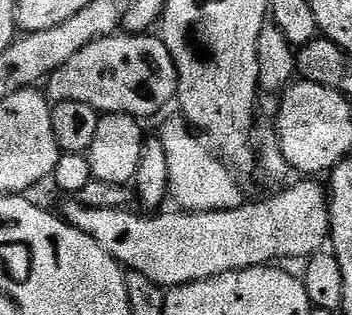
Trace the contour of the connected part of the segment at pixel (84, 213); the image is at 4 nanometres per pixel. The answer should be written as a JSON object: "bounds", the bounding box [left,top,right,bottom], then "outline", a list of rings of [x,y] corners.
{"bounds":[63,178,329,288],"outline":[[[301,178],[298,184],[285,188],[274,194],[270,200],[261,200],[258,204],[243,202],[237,208],[228,208],[222,212],[186,212],[184,210],[162,211],[160,214],[141,214],[136,216],[125,208],[115,210],[91,210],[80,202],[73,202],[63,211],[63,219],[75,230],[83,230],[87,238],[95,238],[107,254],[117,259],[122,268],[130,272],[147,274],[151,282],[160,288],[178,288],[180,284],[199,282],[215,278],[228,272],[242,272],[248,268],[259,268],[272,265],[274,262],[285,262],[288,256],[308,258],[326,247],[329,234],[329,202],[324,187],[316,184],[316,179]]]}

